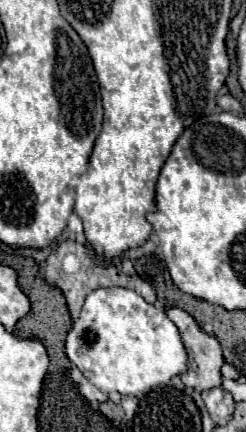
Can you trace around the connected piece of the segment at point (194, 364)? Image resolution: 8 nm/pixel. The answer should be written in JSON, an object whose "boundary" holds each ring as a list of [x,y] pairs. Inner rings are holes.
{"boundary":[[[178,306],[166,310],[166,316],[176,324],[180,334],[186,334],[184,348],[188,350],[188,368],[180,374],[182,382],[190,388],[206,390],[220,386],[220,366],[224,362],[218,340],[206,334],[198,322]]]}

